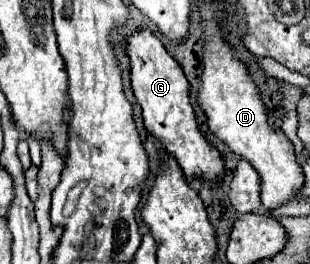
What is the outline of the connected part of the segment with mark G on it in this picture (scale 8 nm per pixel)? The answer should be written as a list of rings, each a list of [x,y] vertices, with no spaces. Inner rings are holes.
[[[140,29],[128,35],[126,55],[130,61],[130,85],[138,105],[142,107],[144,127],[148,133],[160,139],[164,151],[168,151],[178,161],[188,179],[200,177],[210,183],[218,183],[224,175],[224,161],[196,125],[194,109],[190,105],[190,83],[184,77],[180,65],[170,57],[162,41],[150,29]]]

